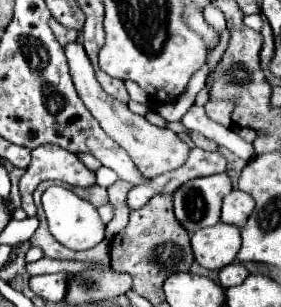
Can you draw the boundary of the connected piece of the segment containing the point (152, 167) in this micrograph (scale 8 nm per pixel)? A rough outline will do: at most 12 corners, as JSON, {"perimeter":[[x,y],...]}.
{"perimeter":[[80,43],[64,47],[76,91],[144,177],[176,171],[190,147],[106,95]]}

